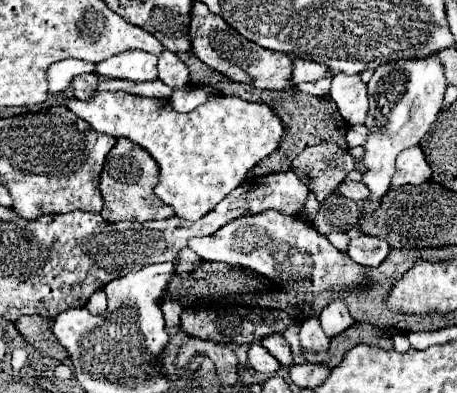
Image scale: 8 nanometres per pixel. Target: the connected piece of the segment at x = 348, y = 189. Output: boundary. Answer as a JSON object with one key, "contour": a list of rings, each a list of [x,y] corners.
{"contour":[[[344,180],[340,186],[338,186],[340,194],[346,196],[346,198],[352,198],[356,202],[362,202],[368,198],[368,188],[364,188],[364,182],[354,182],[354,180]]]}

